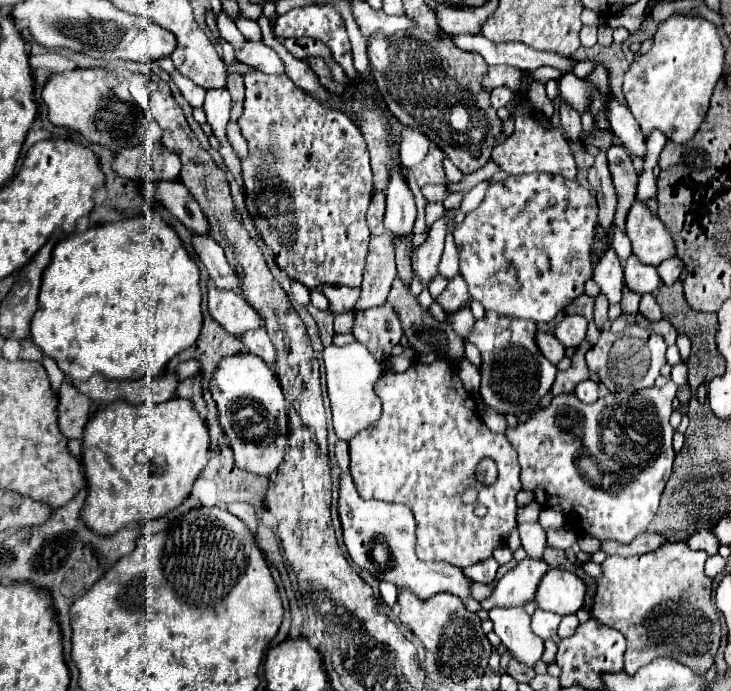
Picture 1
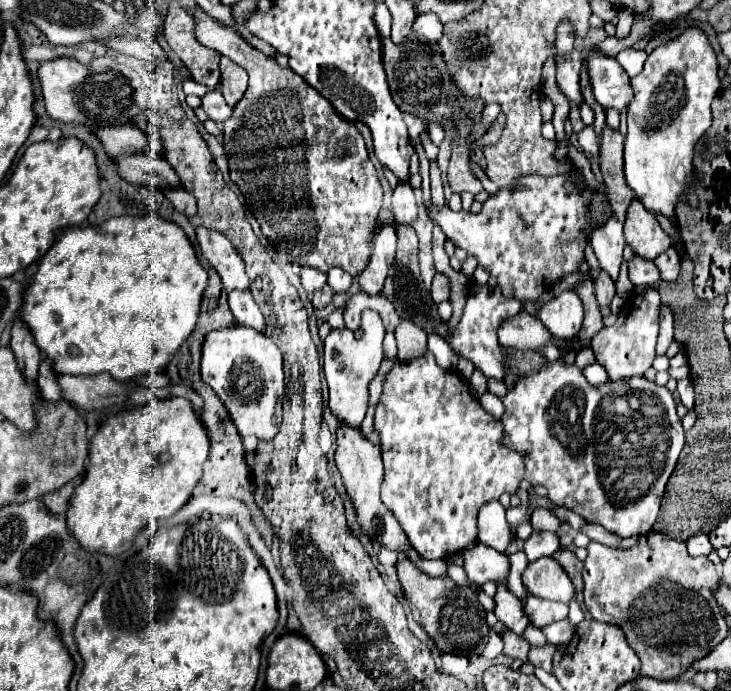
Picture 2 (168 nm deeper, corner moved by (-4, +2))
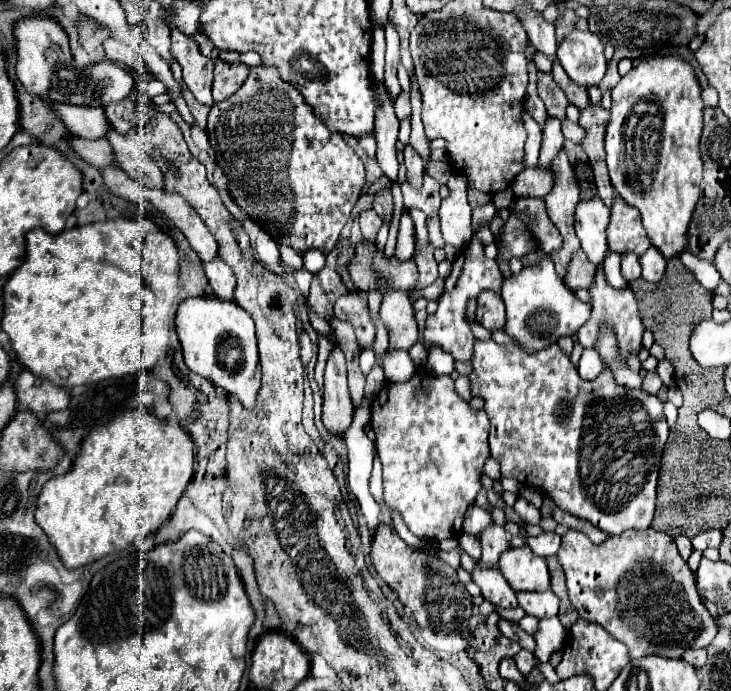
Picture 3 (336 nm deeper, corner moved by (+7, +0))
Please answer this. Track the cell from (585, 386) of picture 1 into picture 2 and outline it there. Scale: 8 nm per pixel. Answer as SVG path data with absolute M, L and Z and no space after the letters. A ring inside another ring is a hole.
M598 362L590 364L588 368L584 368L584 376L586 376L586 380L592 386L604 386L608 382L608 374L606 374L606 370Z

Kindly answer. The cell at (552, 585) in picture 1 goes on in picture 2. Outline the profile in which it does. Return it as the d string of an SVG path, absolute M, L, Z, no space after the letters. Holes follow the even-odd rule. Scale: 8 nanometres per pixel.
M540 558L528 564L524 572L524 584L530 594L544 600L554 600L562 604L570 604L570 600L574 600L574 584L570 576L552 558Z

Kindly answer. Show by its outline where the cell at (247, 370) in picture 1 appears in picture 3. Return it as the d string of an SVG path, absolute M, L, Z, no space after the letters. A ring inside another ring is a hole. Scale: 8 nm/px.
M213 294L203 296L189 296L185 298L175 314L175 328L179 334L179 342L183 348L185 364L199 376L205 376L213 384L221 386L227 394L235 394L245 408L253 408L255 396L261 386L261 366L259 366L259 352L257 352L257 338L255 338L255 324L251 316L233 300L221 300Z

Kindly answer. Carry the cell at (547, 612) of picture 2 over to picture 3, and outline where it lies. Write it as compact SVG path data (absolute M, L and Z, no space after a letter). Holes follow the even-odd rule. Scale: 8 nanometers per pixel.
M517 592L517 602L519 606L537 618L551 618L557 616L559 610L559 598L551 592Z

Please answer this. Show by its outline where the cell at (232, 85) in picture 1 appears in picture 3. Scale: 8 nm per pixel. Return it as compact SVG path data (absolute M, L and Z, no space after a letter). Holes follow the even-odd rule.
M215 60L213 74L213 100L221 102L241 88L247 78L247 68L245 64L227 64L223 60Z

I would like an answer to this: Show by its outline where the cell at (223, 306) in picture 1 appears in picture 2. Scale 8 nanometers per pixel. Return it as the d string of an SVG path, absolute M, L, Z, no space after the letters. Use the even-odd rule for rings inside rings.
M196 228L196 238L202 256L218 272L226 294L230 294L232 290L250 290L250 280L244 272L244 262L236 254L236 248L220 232Z

